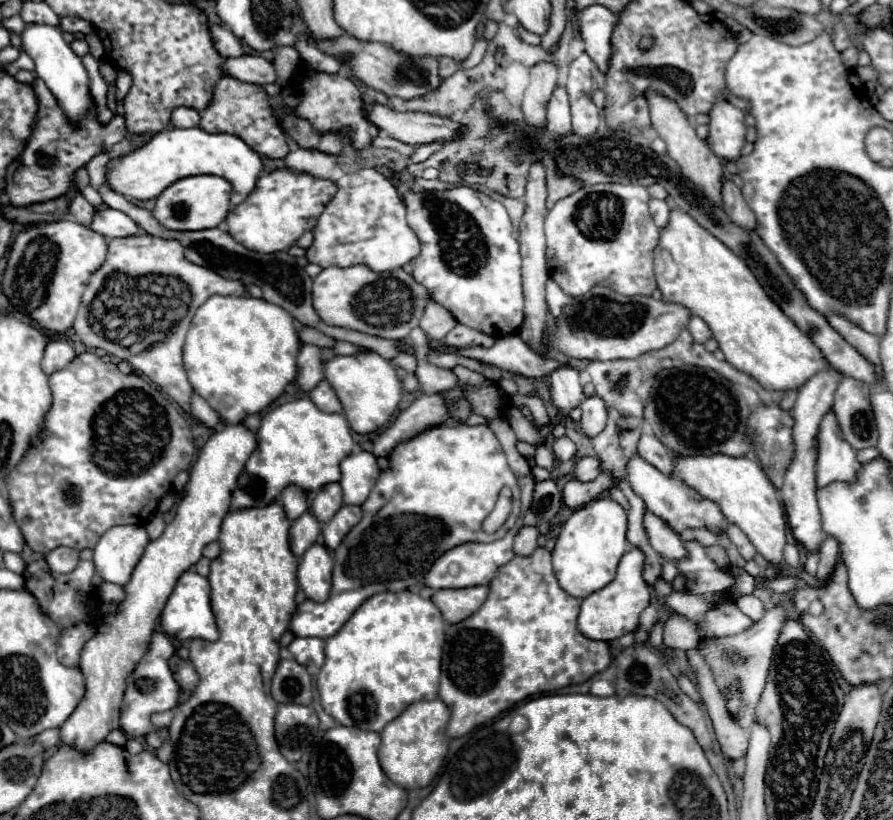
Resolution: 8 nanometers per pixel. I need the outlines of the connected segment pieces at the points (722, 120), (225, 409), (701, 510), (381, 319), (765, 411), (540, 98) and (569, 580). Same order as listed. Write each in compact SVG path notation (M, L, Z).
M716 102L710 112L708 124L708 146L710 150L728 162L736 162L746 144L746 116L730 102Z
M210 296L196 312L184 344L184 368L192 388L214 408L224 424L240 424L246 416L264 412L284 388L296 378L296 358L300 350L294 318L280 306L252 296Z
M632 456L626 462L626 480L630 482L632 490L646 502L646 508L656 514L658 518L666 520L672 530L682 532L686 528L708 528L710 532L718 530L718 526L728 526L724 514L718 510L718 506L706 498L702 498L694 488L686 486L682 480L664 476L658 472L652 464L648 464L640 456Z
M358 264L350 268L330 266L322 270L314 278L312 300L314 300L314 310L318 312L322 322L330 326L344 326L380 338L404 340L408 338L410 330L418 326L418 320L430 296L428 290L402 268L378 274L372 272L368 266Z
M758 406L750 416L750 434L754 434L754 448L758 452L758 460L776 488L782 486L782 476L790 466L792 452L794 452L792 422L794 420L790 412L784 412L780 406Z
M536 64L530 68L530 84L524 92L522 114L524 122L532 128L546 126L546 106L558 86L558 68L554 64Z
M610 496L596 498L590 504L572 512L572 516L564 522L560 530L556 548L552 552L554 574L558 578L558 584L570 596L586 598L614 580L618 562L628 548L626 526L628 520L624 508Z

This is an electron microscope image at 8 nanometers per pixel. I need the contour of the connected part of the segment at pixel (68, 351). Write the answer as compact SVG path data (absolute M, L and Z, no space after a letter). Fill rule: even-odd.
M56 340L56 342L50 342L44 350L44 358L42 358L42 370L50 376L58 370L62 370L66 364L70 364L74 360L76 352L74 348L64 342L64 340Z

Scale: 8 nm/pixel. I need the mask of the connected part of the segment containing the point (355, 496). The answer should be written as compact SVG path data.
M358 452L358 454L350 454L342 460L342 492L344 492L344 504L362 504L370 490L374 488L374 482L380 474L376 456L372 452Z

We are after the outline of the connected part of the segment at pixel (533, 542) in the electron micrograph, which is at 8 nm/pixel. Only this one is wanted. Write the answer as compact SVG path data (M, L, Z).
M524 526L514 540L514 554L530 556L538 548L538 530L534 526Z

